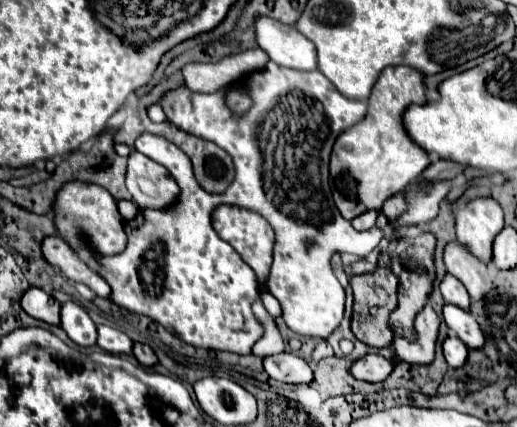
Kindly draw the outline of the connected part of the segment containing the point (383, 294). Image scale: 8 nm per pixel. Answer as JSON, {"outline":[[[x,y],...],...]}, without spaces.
{"outline":[[[380,253],[378,265],[372,273],[354,275],[350,279],[352,291],[354,291],[354,315],[352,315],[352,331],[356,339],[374,345],[374,347],[386,347],[392,341],[392,331],[388,327],[388,315],[396,309],[396,293],[398,293],[398,279],[390,269],[390,259],[386,253]]]}

